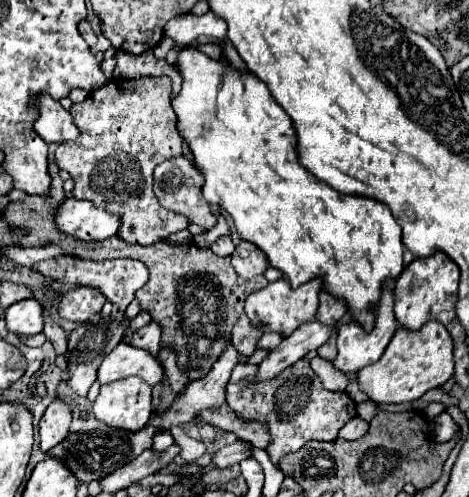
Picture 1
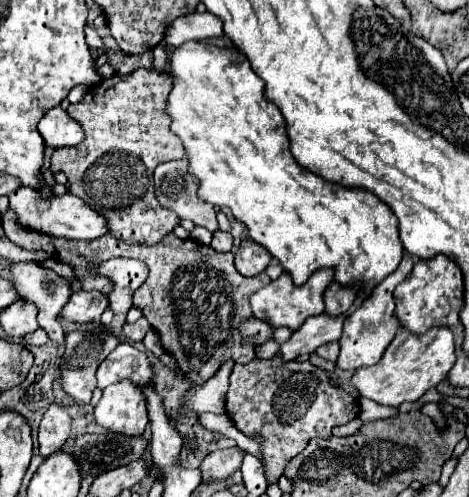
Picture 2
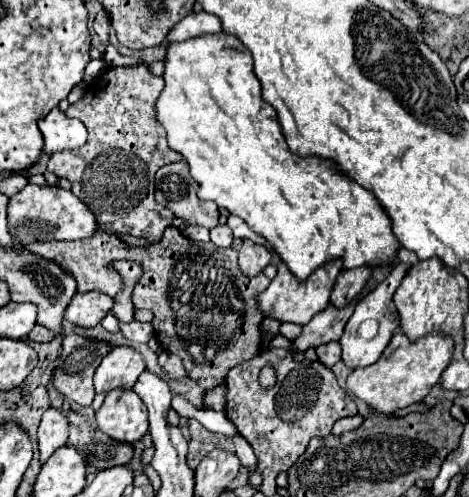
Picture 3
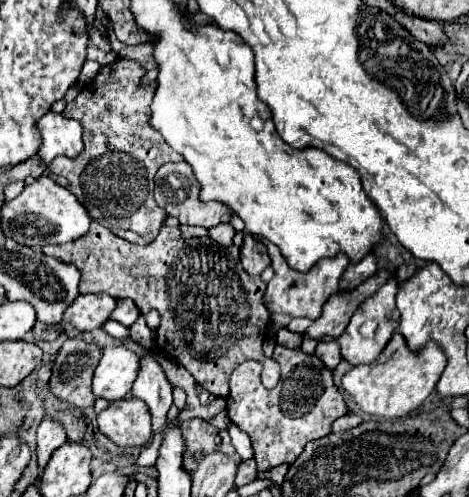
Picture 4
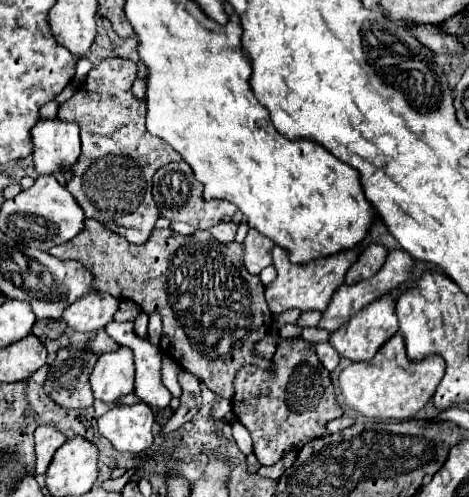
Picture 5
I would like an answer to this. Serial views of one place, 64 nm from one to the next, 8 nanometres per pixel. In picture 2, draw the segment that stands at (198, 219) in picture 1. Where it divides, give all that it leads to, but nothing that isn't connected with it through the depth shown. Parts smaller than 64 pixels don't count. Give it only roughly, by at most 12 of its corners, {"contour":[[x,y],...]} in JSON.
{"contour":[[188,160],[154,170],[156,198],[210,232],[216,210],[198,198]]}

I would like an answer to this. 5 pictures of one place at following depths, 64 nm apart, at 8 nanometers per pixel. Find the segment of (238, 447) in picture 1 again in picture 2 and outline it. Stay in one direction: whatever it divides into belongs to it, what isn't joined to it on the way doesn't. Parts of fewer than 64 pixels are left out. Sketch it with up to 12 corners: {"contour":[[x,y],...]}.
{"contour":[[238,446],[214,450],[200,466],[202,478],[228,478],[244,458]]}

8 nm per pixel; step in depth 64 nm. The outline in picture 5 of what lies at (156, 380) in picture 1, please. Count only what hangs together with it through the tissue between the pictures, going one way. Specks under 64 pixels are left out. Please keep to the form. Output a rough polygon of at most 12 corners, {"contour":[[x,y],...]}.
{"contour":[[120,346],[90,376],[96,400],[114,404],[134,390],[134,354]]}

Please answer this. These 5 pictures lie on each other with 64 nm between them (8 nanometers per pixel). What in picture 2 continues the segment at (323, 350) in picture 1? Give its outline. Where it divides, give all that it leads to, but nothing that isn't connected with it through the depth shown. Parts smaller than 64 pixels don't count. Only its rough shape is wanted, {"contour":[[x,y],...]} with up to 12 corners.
{"contour":[[338,342],[320,346],[316,354],[336,362]]}

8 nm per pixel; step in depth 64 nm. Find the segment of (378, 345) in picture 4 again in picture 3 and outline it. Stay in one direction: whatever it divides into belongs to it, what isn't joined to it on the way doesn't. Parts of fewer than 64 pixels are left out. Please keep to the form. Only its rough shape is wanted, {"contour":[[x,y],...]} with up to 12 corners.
{"contour":[[410,264],[392,272],[350,316],[342,362],[374,364],[398,328],[392,302]]}

